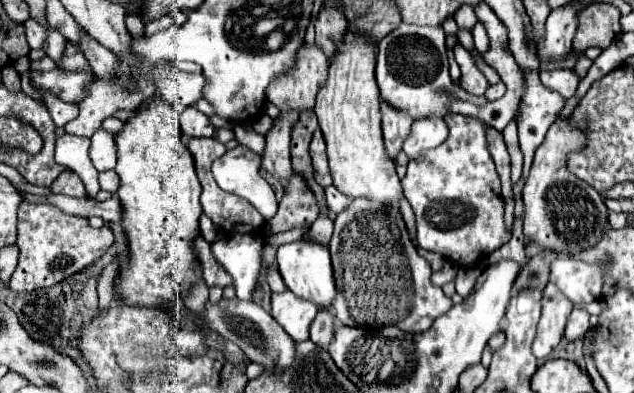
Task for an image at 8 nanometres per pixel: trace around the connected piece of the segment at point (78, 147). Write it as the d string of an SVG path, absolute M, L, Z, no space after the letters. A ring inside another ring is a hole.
M63 133L61 137L57 137L57 143L55 143L55 161L75 171L81 177L87 195L95 197L99 191L99 181L97 181L97 169L93 167L87 155L87 149L89 149L87 137Z

